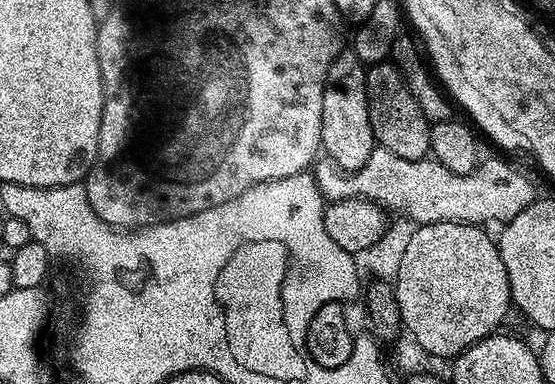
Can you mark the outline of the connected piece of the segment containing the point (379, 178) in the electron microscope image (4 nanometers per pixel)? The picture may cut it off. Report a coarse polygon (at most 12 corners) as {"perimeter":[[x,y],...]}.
{"perimeter":[[372,149],[312,174],[327,202],[361,197],[416,225],[505,225],[536,200],[498,157],[458,176]]}

